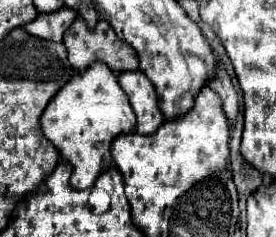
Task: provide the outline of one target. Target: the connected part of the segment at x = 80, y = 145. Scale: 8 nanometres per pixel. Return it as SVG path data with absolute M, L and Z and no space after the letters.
M93 62L81 74L75 74L47 104L41 116L45 138L59 150L61 158L73 166L69 184L73 188L91 188L105 168L113 166L111 142L121 134L135 132L135 116L131 104L117 84L117 76L109 66Z

